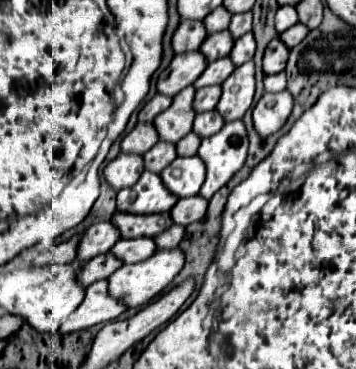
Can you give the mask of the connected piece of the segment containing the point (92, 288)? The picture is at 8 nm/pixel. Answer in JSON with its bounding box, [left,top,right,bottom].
[60,280,126,334]

